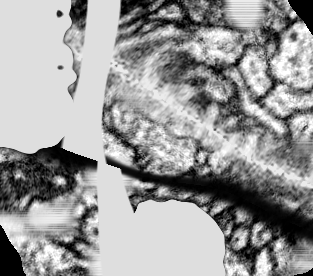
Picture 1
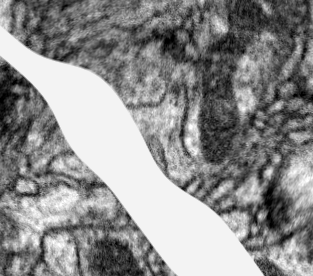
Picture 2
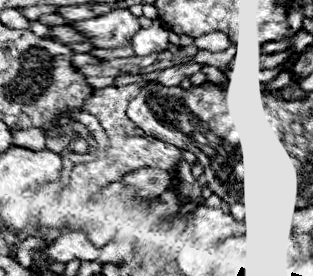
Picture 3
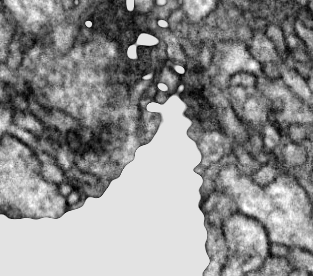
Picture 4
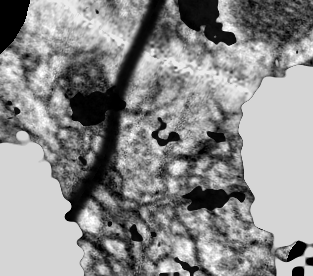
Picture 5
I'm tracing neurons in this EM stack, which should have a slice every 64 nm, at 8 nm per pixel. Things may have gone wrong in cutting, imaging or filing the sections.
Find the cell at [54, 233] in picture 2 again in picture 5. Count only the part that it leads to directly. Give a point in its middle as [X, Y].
[224, 263]

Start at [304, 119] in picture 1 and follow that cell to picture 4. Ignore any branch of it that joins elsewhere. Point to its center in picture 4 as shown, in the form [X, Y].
[142, 1]

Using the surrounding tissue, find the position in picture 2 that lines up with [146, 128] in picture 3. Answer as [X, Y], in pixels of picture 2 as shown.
[186, 126]

